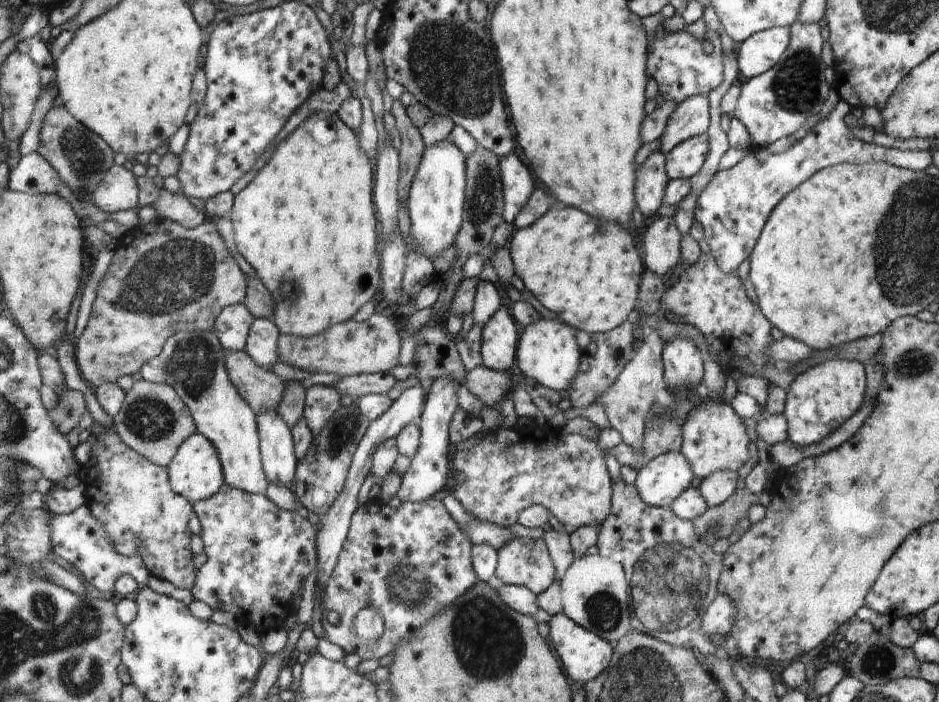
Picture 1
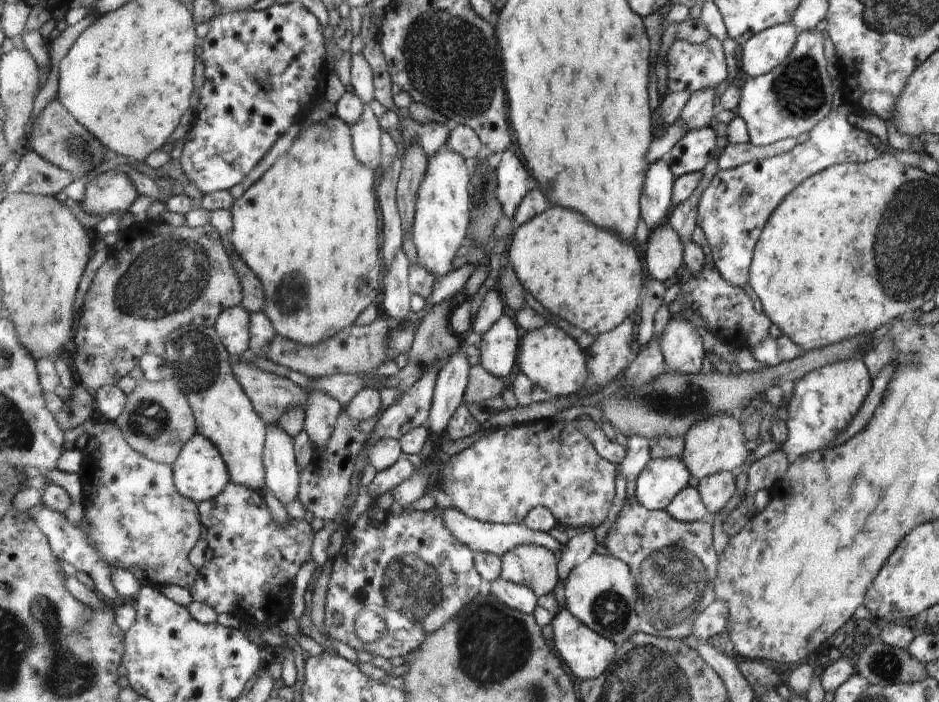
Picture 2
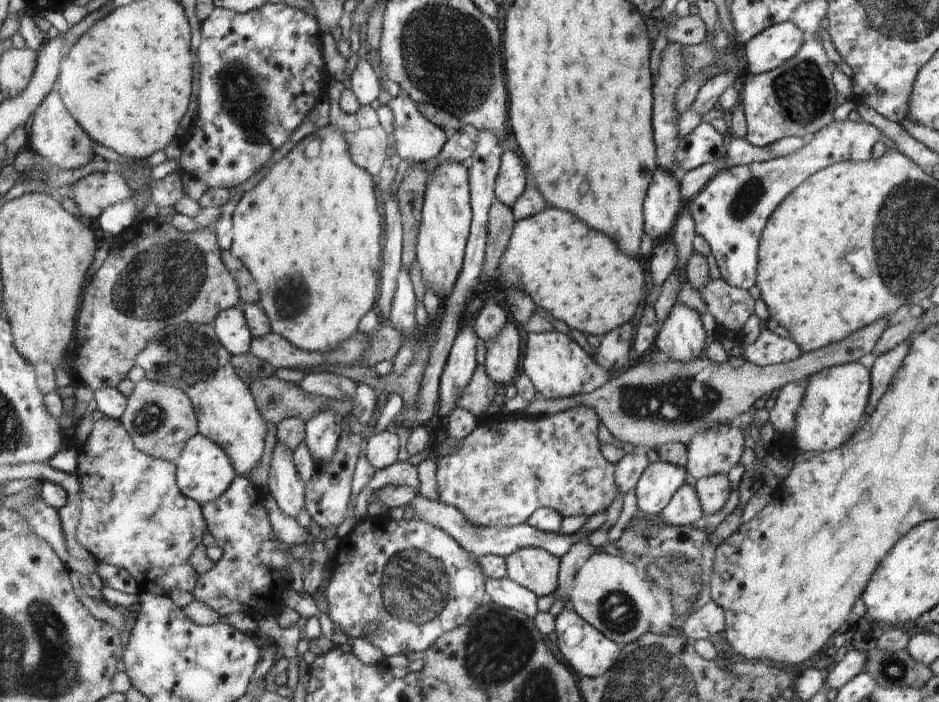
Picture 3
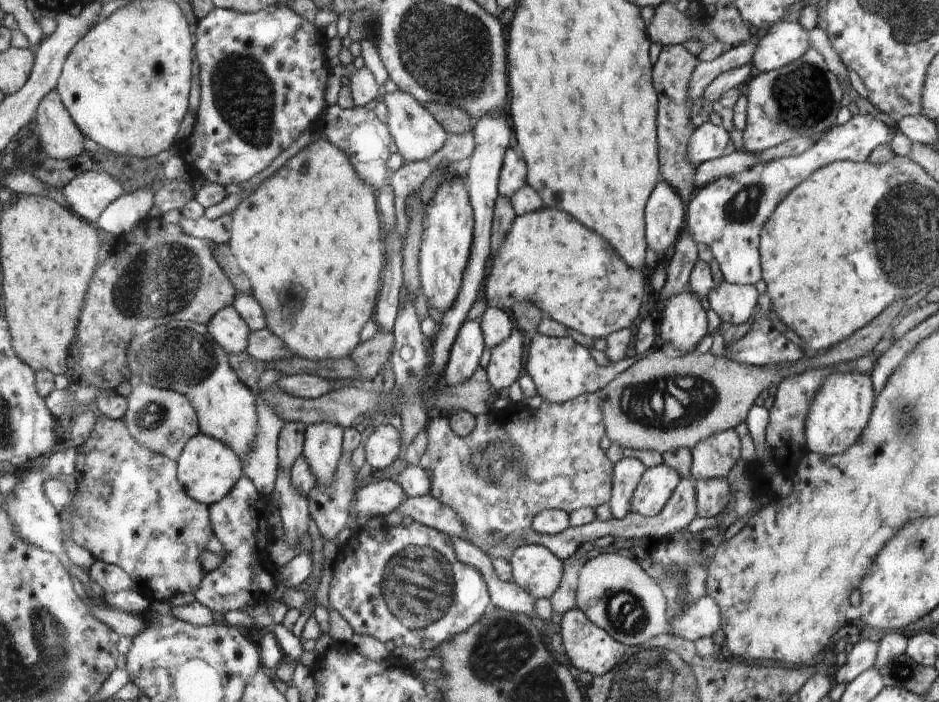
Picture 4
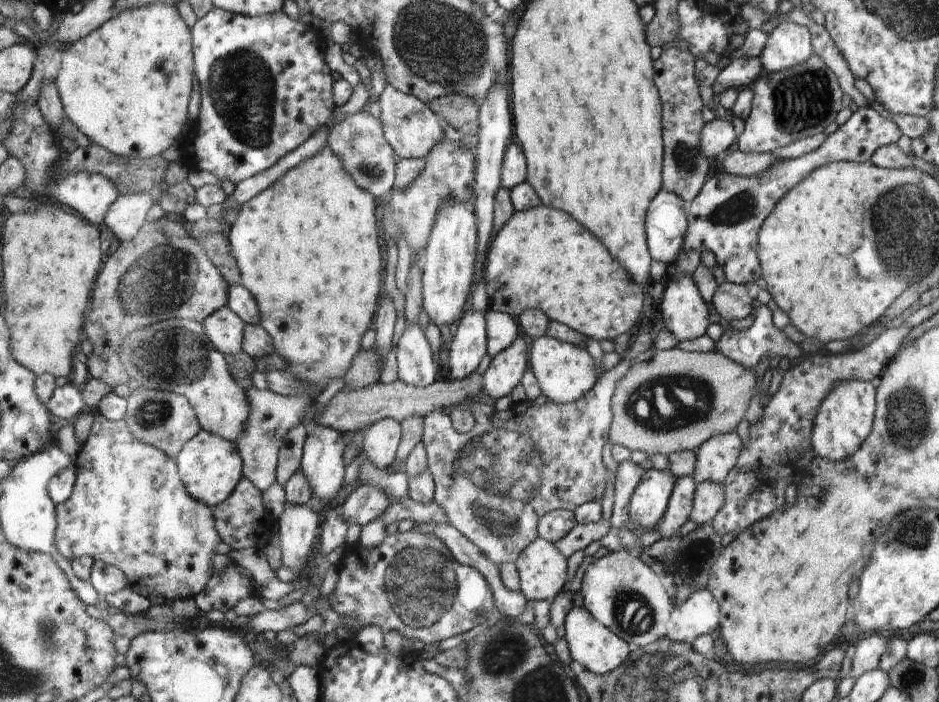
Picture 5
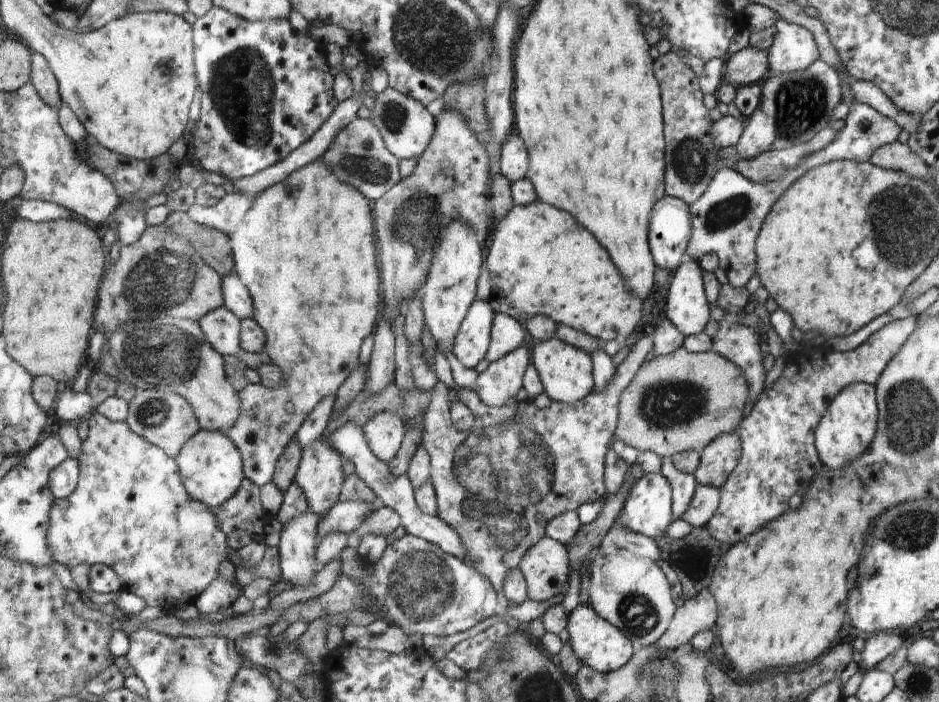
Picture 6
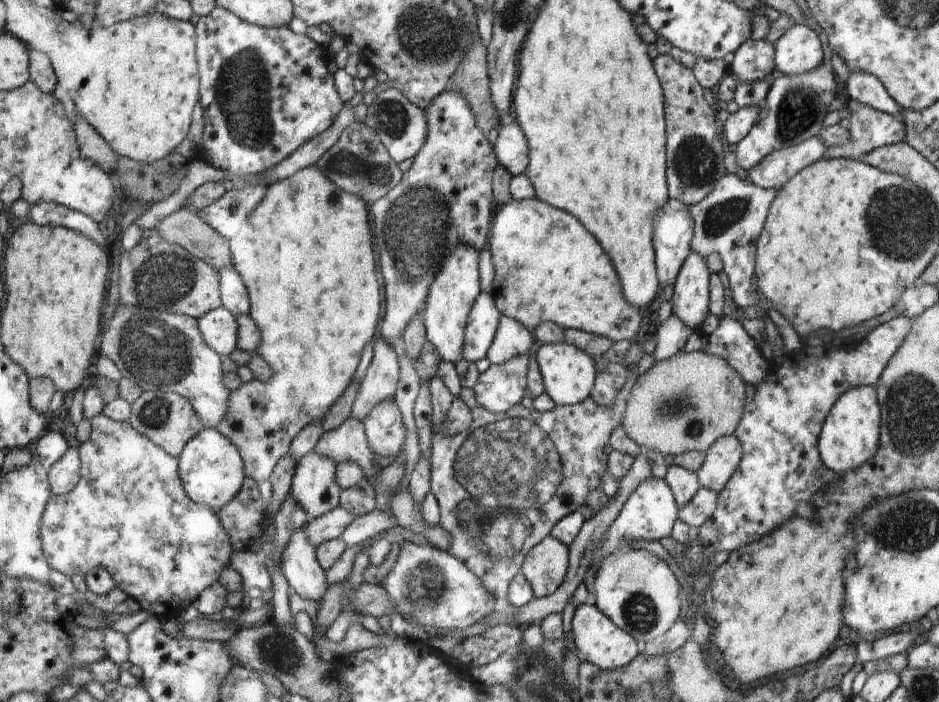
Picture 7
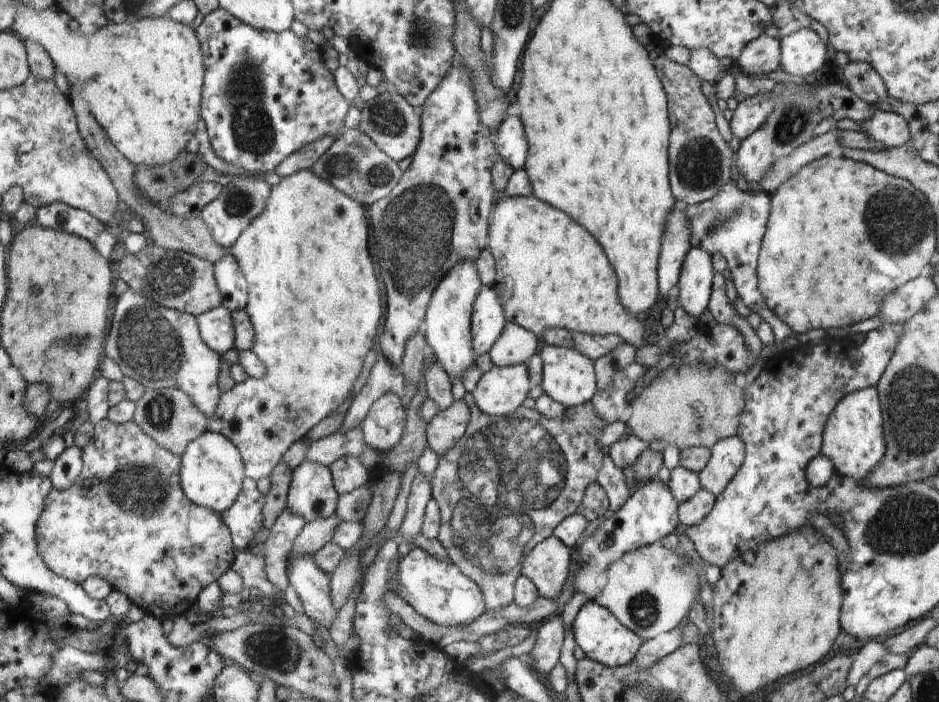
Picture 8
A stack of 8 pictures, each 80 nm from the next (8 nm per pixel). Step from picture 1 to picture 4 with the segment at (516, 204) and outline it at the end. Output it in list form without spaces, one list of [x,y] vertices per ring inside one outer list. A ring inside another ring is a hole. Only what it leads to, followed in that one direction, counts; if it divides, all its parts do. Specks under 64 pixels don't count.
[[[508,147],[506,149],[498,181],[498,192],[504,198],[511,196],[527,183],[527,164],[520,154]]]

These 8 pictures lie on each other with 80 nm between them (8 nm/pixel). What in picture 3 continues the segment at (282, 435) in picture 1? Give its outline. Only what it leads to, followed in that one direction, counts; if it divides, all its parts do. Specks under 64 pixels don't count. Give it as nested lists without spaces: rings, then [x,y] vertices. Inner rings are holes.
[[[278,436],[274,456],[271,458],[267,488],[278,506],[287,515],[296,518],[298,511],[304,507],[305,482],[298,476],[293,451],[282,445]]]

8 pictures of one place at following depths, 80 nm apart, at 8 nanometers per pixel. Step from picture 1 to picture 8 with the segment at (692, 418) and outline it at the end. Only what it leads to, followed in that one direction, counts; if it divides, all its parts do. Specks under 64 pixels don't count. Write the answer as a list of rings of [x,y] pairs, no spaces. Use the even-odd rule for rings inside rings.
[[[738,435],[718,440],[710,449],[706,467],[697,475],[702,489],[718,496],[728,486],[745,459],[745,446]]]

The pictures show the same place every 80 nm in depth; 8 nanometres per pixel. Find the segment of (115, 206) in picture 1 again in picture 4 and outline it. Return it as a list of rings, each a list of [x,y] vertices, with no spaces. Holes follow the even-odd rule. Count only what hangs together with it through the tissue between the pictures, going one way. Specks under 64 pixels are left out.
[[[96,171],[76,175],[62,186],[62,192],[69,208],[88,222],[97,222],[106,206],[125,194],[118,179]]]

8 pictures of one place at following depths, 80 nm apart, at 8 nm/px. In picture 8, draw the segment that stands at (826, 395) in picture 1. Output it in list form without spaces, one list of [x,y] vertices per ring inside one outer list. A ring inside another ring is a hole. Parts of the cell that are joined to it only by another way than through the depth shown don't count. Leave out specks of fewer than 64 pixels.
[[[876,387],[862,388],[847,395],[844,402],[835,406],[836,414],[828,417],[828,430],[823,432],[823,455],[830,459],[836,473],[860,483],[884,456],[883,416]]]

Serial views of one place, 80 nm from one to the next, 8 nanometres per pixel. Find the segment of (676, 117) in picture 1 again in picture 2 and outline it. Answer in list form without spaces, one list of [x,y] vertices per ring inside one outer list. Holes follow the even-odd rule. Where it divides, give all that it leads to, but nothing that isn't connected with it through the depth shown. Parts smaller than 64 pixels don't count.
[[[704,89],[693,92],[689,96],[689,101],[680,111],[678,120],[683,123],[685,132],[693,131],[711,126],[715,111],[714,108],[714,89]]]

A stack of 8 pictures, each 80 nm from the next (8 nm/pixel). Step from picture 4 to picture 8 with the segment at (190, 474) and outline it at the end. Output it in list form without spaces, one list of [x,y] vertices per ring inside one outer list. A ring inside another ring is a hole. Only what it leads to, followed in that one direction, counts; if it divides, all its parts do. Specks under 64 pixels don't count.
[[[208,430],[190,442],[180,458],[181,485],[190,502],[221,515],[230,509],[242,492],[244,482],[239,447],[223,434]]]

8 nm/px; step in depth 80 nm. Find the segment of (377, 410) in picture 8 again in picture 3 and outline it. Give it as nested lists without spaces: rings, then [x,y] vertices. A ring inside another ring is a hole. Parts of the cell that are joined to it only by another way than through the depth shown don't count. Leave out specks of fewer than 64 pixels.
[[[388,428],[387,430],[371,435],[367,444],[366,453],[368,462],[377,470],[386,468],[398,461],[398,435]]]

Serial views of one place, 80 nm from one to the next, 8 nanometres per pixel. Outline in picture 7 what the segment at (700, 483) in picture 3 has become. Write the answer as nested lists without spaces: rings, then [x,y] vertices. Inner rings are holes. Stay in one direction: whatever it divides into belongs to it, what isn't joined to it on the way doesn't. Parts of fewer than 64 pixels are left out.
[[[700,487],[694,498],[679,510],[679,517],[694,530],[698,530],[712,516],[718,502],[715,491]]]

